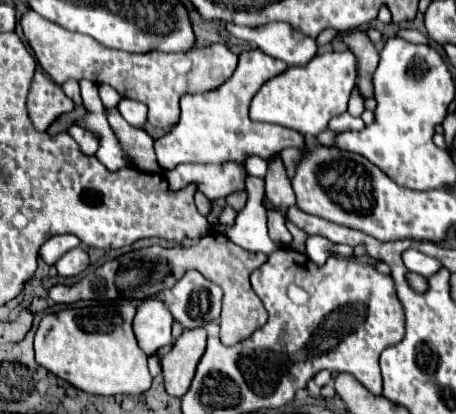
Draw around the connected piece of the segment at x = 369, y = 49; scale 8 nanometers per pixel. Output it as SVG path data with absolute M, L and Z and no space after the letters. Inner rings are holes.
M362 30L344 34L342 40L348 46L348 50L354 52L354 56L358 60L358 90L360 90L362 98L366 100L372 96L372 74L378 66L380 56L378 56L374 44L368 40L366 32L362 32Z

